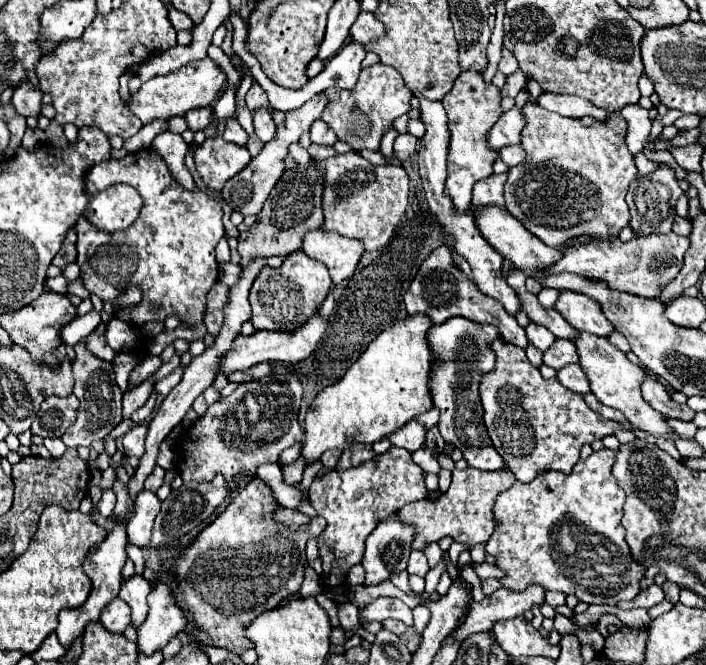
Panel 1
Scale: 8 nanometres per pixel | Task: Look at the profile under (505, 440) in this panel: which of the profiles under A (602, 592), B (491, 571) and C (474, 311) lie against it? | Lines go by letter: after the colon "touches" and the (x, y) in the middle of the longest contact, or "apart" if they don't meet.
A: touches (548, 470)
B: apart
C: touches (514, 344)

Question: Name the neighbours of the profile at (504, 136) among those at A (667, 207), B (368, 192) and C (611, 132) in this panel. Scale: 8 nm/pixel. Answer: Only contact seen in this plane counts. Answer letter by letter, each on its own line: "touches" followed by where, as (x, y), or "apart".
A: apart
B: apart
C: touches (524, 125)

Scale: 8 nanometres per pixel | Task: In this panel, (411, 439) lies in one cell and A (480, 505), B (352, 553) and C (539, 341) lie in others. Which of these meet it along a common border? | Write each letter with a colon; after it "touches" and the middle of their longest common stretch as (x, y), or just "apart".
A: apart
B: touches (402, 447)
C: apart

